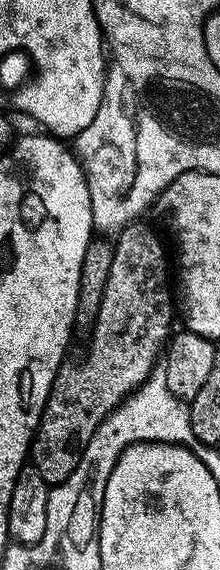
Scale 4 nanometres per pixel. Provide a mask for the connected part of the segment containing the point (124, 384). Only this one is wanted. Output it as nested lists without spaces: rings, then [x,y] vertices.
[[[144,221],[129,223],[127,227],[122,228],[115,236],[113,260],[110,266],[109,279],[106,281],[105,293],[102,294],[101,305],[98,308],[96,320],[93,321],[90,328],[90,336],[88,339],[88,348],[84,351],[84,356],[81,359],[65,358],[60,364],[58,373],[52,382],[52,388],[48,394],[48,400],[44,406],[44,410],[40,412],[40,423],[36,426],[36,434],[32,437],[32,445],[30,448],[30,463],[36,467],[38,473],[49,485],[55,485],[66,481],[66,477],[70,477],[70,473],[74,473],[74,469],[78,465],[80,455],[84,451],[84,446],[90,441],[90,437],[94,437],[94,433],[98,429],[98,425],[104,420],[108,414],[116,407],[119,407],[129,395],[134,394],[144,382],[152,376],[153,371],[157,370],[158,360],[161,358],[162,352],[165,350],[166,344],[170,339],[172,327],[172,299],[174,303],[174,291],[168,288],[168,259],[164,256],[164,247],[160,244],[160,239],[144,224]]]

